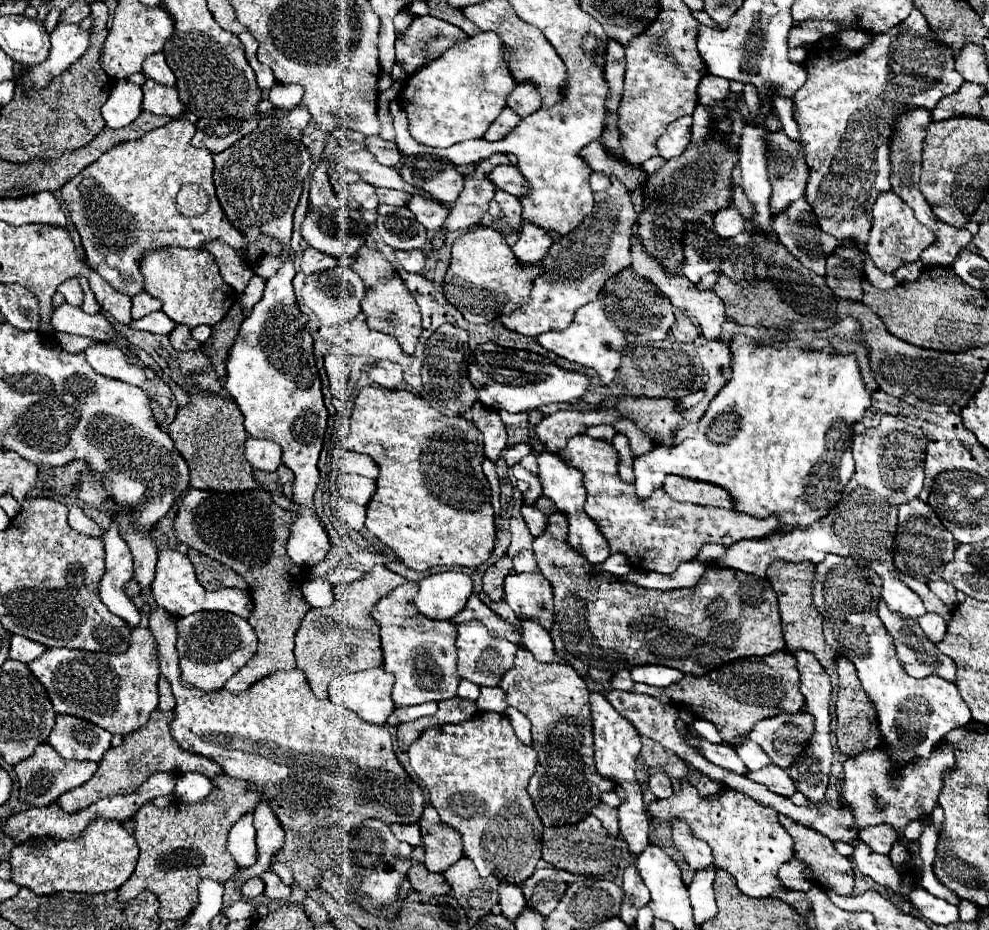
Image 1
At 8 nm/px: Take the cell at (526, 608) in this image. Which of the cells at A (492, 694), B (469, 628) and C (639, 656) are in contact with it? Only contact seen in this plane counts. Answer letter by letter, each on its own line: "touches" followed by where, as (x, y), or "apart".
A: apart
B: apart
C: touches (552, 596)

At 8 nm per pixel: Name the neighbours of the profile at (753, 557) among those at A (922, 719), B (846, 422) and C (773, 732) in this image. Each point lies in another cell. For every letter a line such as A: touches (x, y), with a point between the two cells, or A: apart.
A: touches (845, 556)
B: touches (840, 498)
C: apart

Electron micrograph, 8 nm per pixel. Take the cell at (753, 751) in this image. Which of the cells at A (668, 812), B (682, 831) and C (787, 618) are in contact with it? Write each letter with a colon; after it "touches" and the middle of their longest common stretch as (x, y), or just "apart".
A: apart
B: apart
C: apart

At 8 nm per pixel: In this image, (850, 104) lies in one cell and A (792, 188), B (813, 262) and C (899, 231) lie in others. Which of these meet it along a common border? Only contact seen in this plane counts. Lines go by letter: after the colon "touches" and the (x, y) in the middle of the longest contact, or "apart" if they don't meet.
A: touches (807, 165)
B: touches (813, 212)
C: touches (872, 216)

